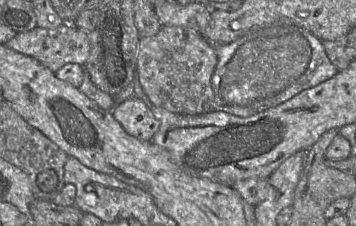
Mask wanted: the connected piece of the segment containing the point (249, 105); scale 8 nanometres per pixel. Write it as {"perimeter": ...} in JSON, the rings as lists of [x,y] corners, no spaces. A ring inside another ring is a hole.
{"perimeter":[[[272,25],[253,28],[235,41],[215,46],[217,65],[211,78],[214,92],[213,111],[248,117],[275,107],[301,91],[314,87],[338,73],[329,60],[323,41],[304,28],[295,25]]]}

